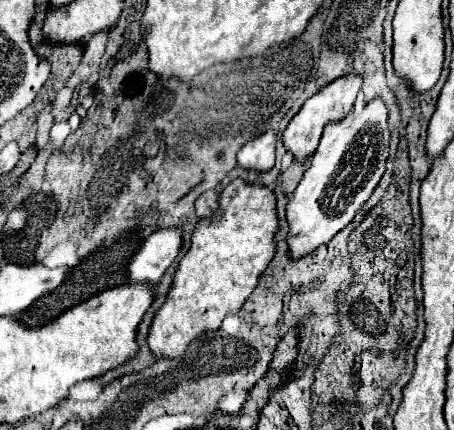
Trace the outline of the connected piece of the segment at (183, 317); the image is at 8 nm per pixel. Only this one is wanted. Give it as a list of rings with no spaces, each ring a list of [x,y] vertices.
[[[241,178],[229,182],[213,218],[199,220],[191,248],[175,272],[169,298],[155,314],[147,336],[153,354],[175,358],[203,332],[219,330],[227,314],[237,314],[277,252],[277,230],[277,196],[273,190]]]

